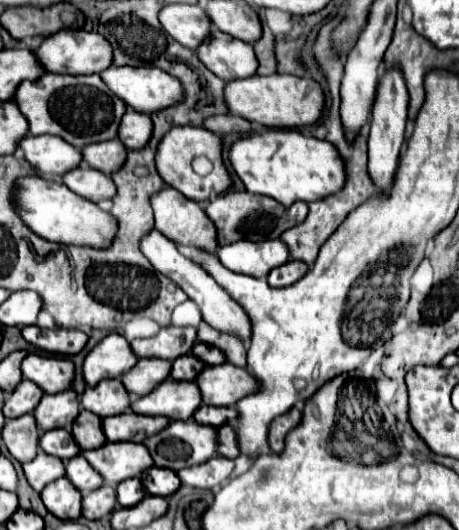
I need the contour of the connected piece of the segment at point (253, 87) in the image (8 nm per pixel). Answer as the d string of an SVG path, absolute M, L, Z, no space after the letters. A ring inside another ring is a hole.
M280 73L268 77L256 75L252 79L228 81L224 97L234 115L260 123L264 127L278 127L278 129L314 125L322 117L326 103L324 89L314 79L302 79L296 75L280 75Z

